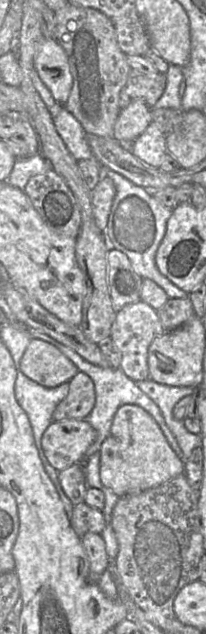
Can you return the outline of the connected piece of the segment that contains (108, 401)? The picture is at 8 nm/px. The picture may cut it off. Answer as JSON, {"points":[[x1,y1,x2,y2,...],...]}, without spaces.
{"points":[[27,327,26,329,32,338,43,340,45,342,48,342,54,345,56,348,58,348,68,359,70,359,75,364,75,366,78,368,80,372,87,374,94,383,95,404,94,404,93,409,91,410,91,412,85,419,91,424,91,426,96,431,96,439,90,445,90,447,87,449,86,452,88,452,94,446,96,446,97,451,99,451,103,443,101,442,102,439,106,439,106,437,108,436,110,432,113,417,117,409,124,404,134,404,134,405,138,405,142,407,145,411,147,411,152,416,152,418,157,422,157,424,161,428,162,432,164,433,167,441,171,445,174,452,177,454,178,457,183,458,182,451,174,435,172,434,170,429,167,427,165,420,162,416,162,412,157,406,157,404,151,398,149,398,143,391,141,391,138,385,136,384,136,382,134,382,129,377,127,377,121,369,113,368,113,367,101,367,101,366,92,364,91,362,81,357,73,349,56,341,49,335,39,332,38,330,35,330,35,329,30,329]]}

